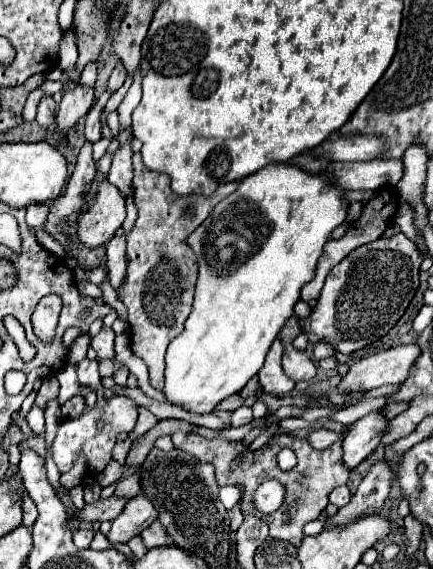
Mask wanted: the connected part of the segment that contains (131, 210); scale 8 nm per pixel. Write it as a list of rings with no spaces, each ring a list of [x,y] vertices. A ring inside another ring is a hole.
[[[133,197],[126,199],[126,217],[125,223],[123,223],[123,229],[125,229],[125,235],[131,231],[131,225],[135,223],[135,217],[137,217],[137,207],[133,203]]]

